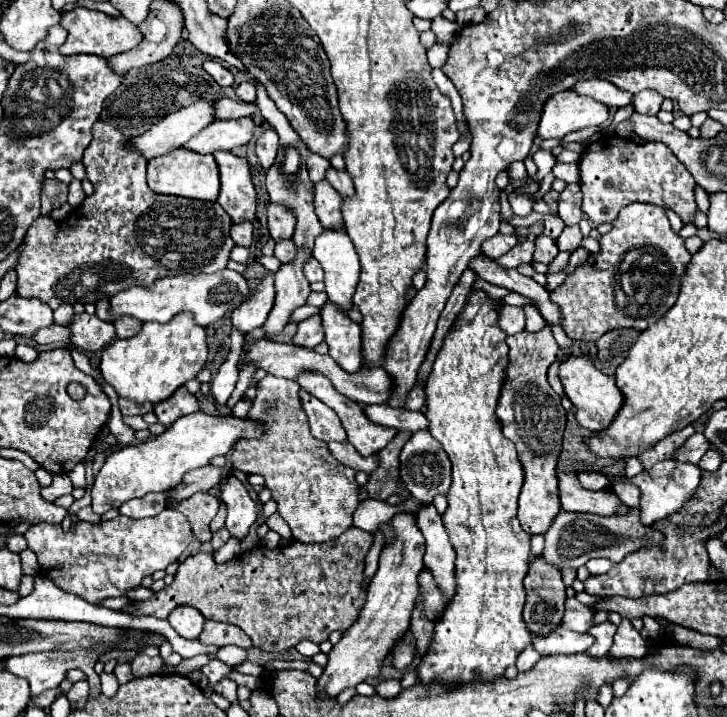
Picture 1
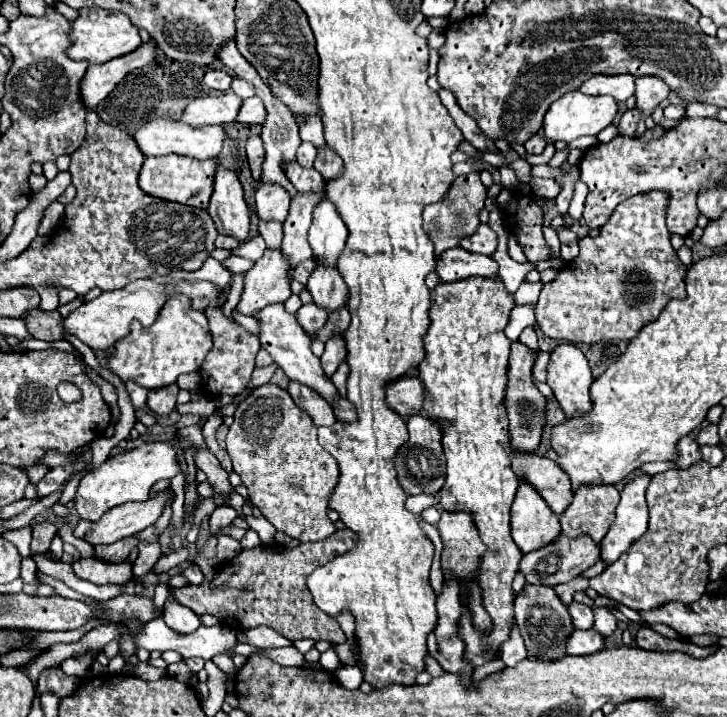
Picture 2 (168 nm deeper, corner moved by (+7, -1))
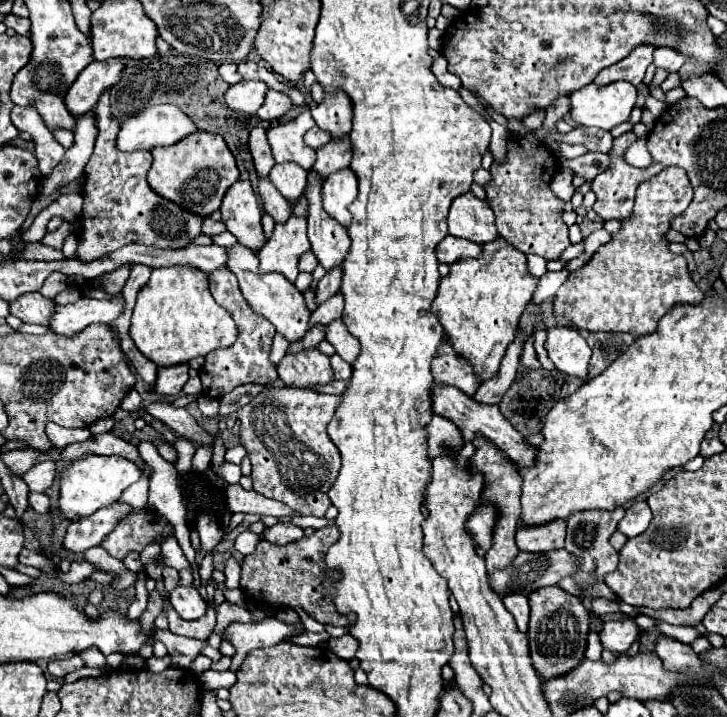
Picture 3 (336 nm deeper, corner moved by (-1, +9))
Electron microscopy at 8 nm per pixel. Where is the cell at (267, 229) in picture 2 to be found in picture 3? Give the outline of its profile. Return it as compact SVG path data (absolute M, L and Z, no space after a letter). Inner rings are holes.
M267 178L259 180L259 196L263 202L263 210L275 220L275 222L287 222L291 216L291 204L285 202L285 198L281 198L281 194L269 186Z

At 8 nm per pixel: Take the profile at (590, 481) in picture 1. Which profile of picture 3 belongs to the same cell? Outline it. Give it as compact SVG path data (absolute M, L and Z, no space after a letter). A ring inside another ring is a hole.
M617 506L615 510L585 510L585 512L575 512L575 514L569 516L569 520L567 520L565 548L567 548L571 554L579 554L579 558L583 560L583 564L581 564L583 568L577 570L577 574L573 574L579 584L593 582L593 580L603 582L603 576L617 566L619 554L611 548L609 538L611 538L611 534L617 530L617 524L619 524L619 520L621 520L623 516L625 516L625 508L623 508L623 506Z

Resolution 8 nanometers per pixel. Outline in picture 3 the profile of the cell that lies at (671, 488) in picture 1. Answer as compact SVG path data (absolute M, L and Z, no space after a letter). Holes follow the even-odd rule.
M637 500L627 508L617 530L623 532L627 538L635 538L647 530L651 518L653 518L653 512L651 512L649 504L645 500Z

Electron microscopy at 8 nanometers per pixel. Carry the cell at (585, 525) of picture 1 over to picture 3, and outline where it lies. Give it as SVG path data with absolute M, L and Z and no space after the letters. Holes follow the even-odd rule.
M565 548L549 550L549 552L519 552L509 568L489 574L489 584L501 596L505 596L509 592L529 594L541 586L557 584L561 578L575 574L579 568L581 568L581 558L577 558L575 554L569 554Z

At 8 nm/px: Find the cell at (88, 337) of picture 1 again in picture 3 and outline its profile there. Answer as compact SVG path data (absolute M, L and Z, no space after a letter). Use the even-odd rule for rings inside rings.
M39 292L23 294L21 298L17 298L17 302L11 302L11 314L27 324L47 326L53 312L55 312L55 302Z

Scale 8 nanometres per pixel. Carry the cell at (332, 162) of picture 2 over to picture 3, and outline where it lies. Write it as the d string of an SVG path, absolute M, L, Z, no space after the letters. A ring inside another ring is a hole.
M333 94L325 96L319 106L311 110L313 120L317 126L331 134L333 140L341 140L351 130L351 102L345 98L345 94Z

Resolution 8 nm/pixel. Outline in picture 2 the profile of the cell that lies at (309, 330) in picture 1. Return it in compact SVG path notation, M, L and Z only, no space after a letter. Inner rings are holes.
M313 302L311 304L303 304L299 308L299 312L297 312L297 320L305 328L305 332L311 338L315 338L315 332L327 322L327 312L325 312L325 308L321 308L321 306L313 304Z

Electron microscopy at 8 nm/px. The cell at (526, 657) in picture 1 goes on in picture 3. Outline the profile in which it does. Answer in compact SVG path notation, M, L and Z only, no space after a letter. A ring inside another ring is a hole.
M507 594L503 598L505 608L515 616L517 628L521 634L527 634L527 622L529 622L529 604L527 604L527 596L525 594Z

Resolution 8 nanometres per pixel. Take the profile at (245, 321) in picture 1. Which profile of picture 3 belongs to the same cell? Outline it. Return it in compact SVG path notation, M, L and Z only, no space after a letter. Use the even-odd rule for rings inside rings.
M291 216L289 222L275 226L271 240L257 254L259 270L263 274L277 272L277 274L283 274L289 282L295 282L299 274L297 262L301 254L311 248L305 226L307 226L307 220L297 216Z

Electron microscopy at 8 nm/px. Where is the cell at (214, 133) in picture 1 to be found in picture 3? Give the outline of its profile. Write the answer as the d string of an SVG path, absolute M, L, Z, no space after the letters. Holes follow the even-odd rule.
M159 104L123 120L117 142L121 150L153 150L157 146L171 146L195 132L199 128L179 106Z

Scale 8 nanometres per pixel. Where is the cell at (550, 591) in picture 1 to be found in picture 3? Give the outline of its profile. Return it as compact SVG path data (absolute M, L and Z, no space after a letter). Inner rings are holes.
M545 586L535 590L527 596L531 606L529 618L529 648L535 670L545 678L553 678L553 674L565 674L565 670L573 670L573 666L581 664L585 646L587 646L587 632L591 614L583 606L583 602L559 586Z

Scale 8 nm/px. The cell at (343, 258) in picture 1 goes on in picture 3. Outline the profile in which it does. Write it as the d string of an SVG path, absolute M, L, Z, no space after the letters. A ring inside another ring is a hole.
M349 168L331 174L321 188L323 210L345 228L351 224L349 204L355 200L355 196L357 196L357 178Z

